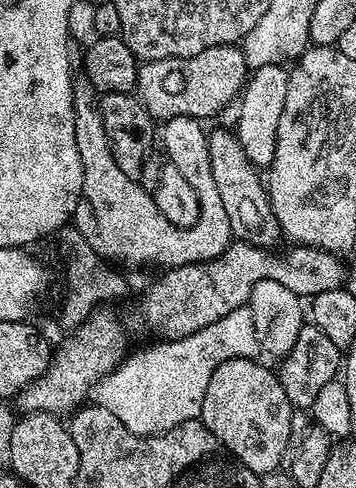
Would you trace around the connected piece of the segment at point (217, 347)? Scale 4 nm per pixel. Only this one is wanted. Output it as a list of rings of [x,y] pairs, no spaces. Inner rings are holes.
[[[247,306],[232,310],[232,314],[224,314],[220,322],[212,322],[212,326],[204,326],[204,330],[196,330],[196,334],[188,334],[179,340],[163,340],[150,342],[147,348],[138,348],[129,353],[121,364],[106,375],[100,383],[94,387],[92,393],[93,403],[104,410],[112,410],[120,422],[137,436],[158,436],[162,432],[172,430],[172,426],[180,426],[180,422],[197,420],[202,415],[204,406],[204,394],[208,394],[208,382],[216,366],[220,366],[229,360],[244,358],[253,360],[259,355],[258,339],[254,333],[252,322],[252,310]]]

